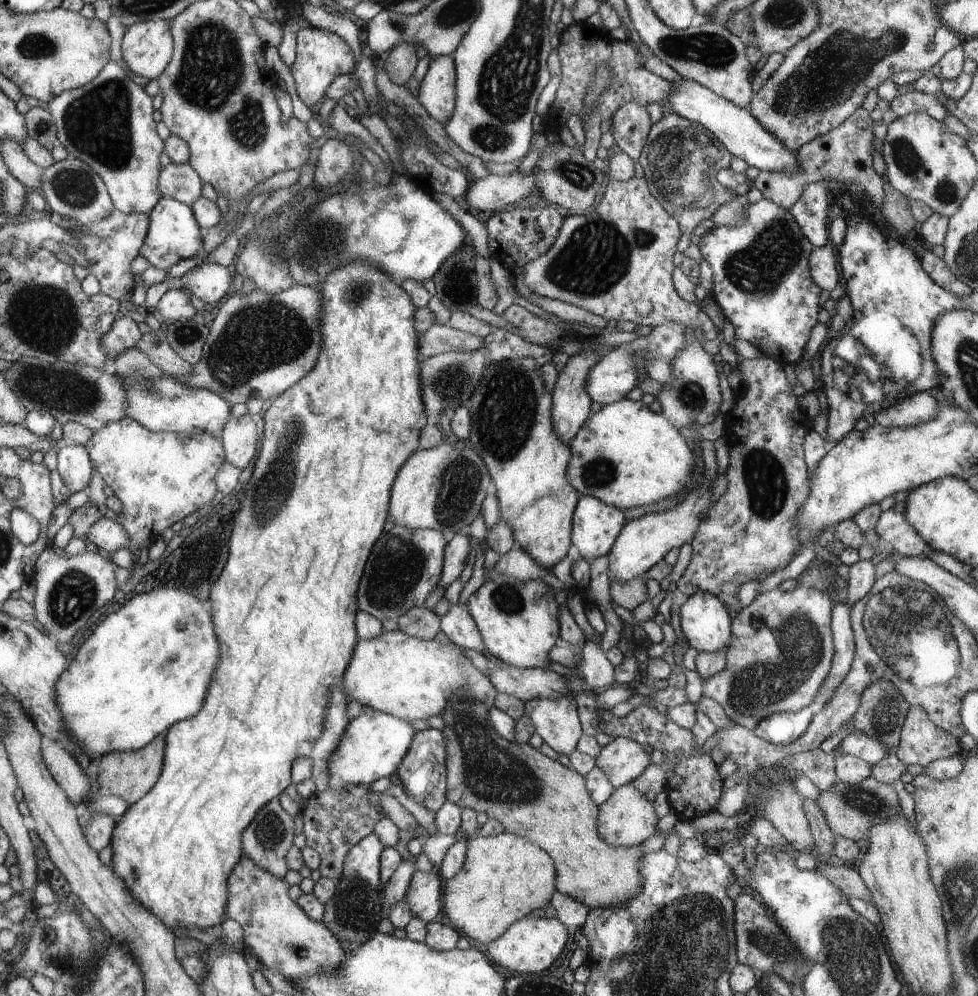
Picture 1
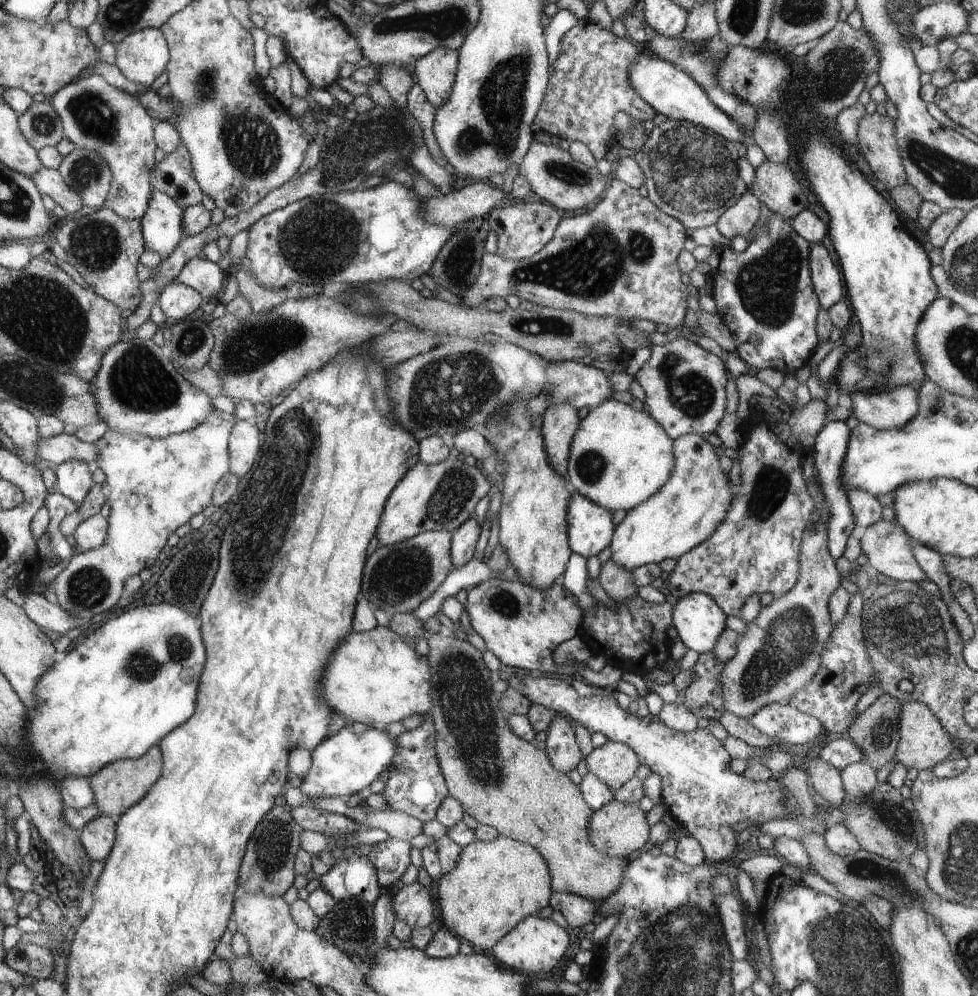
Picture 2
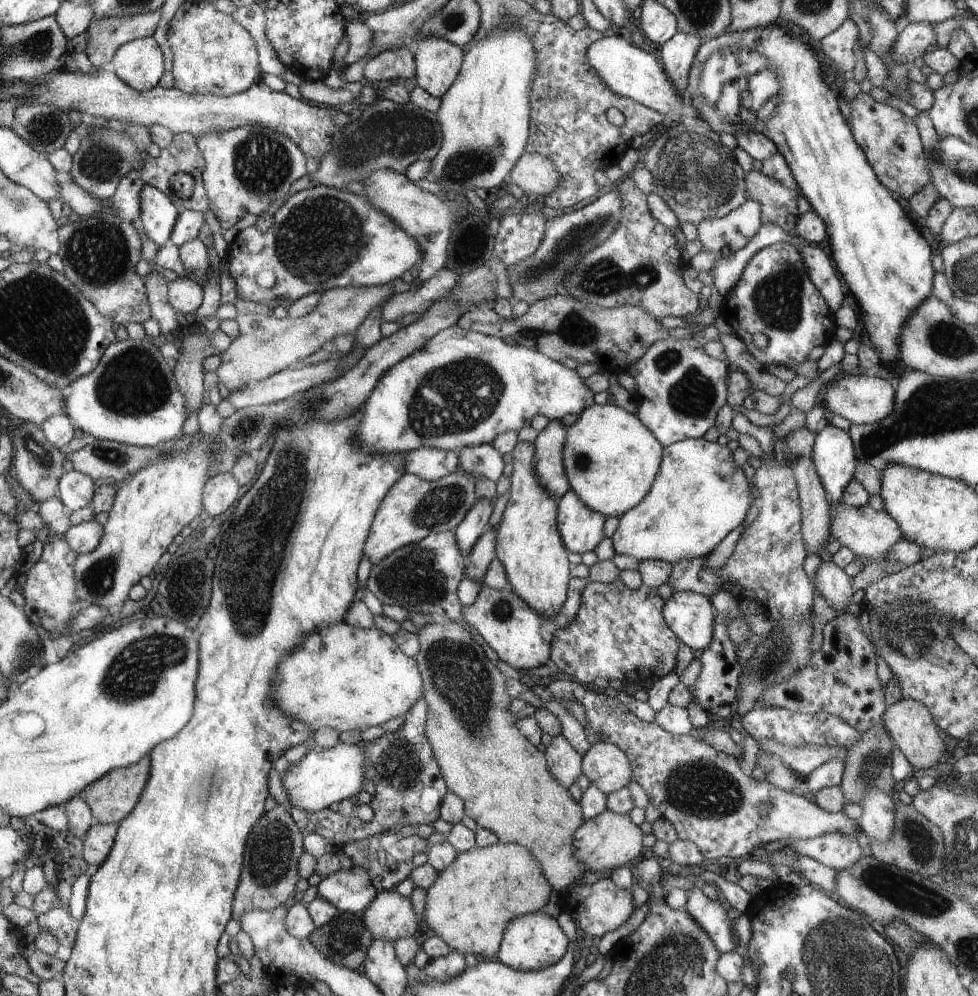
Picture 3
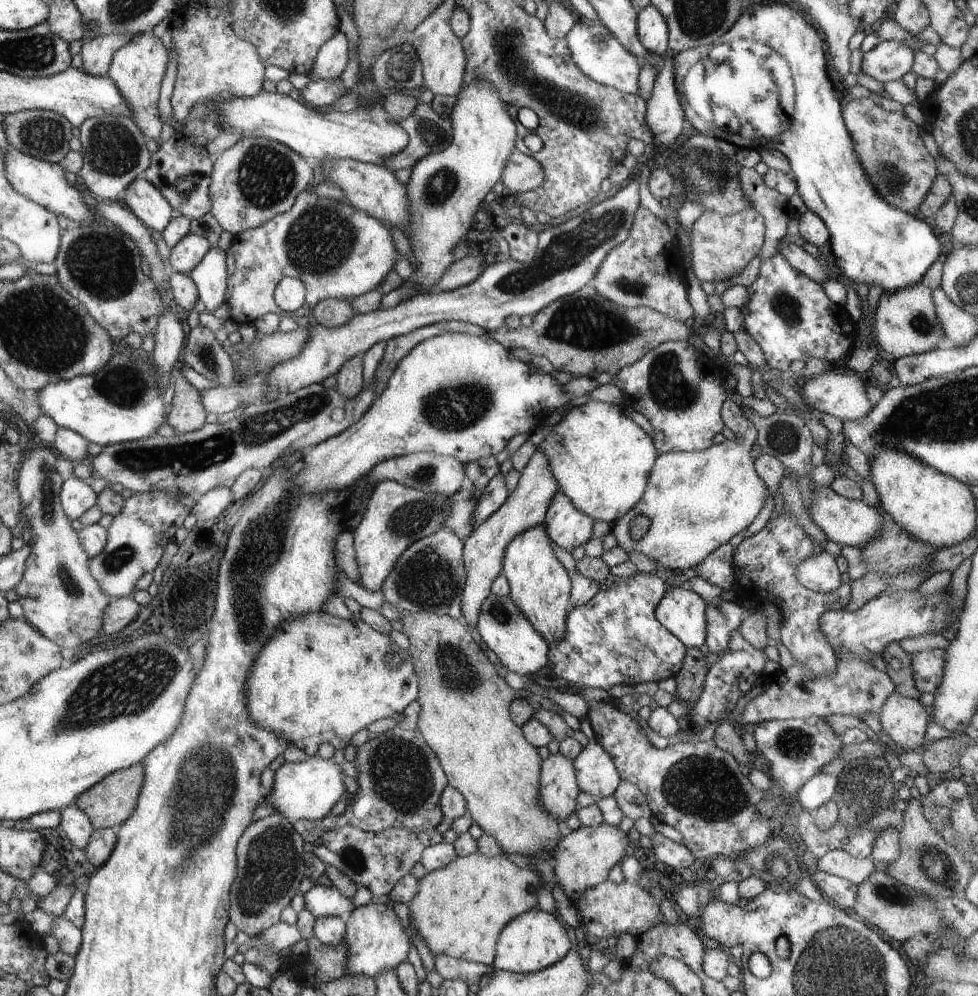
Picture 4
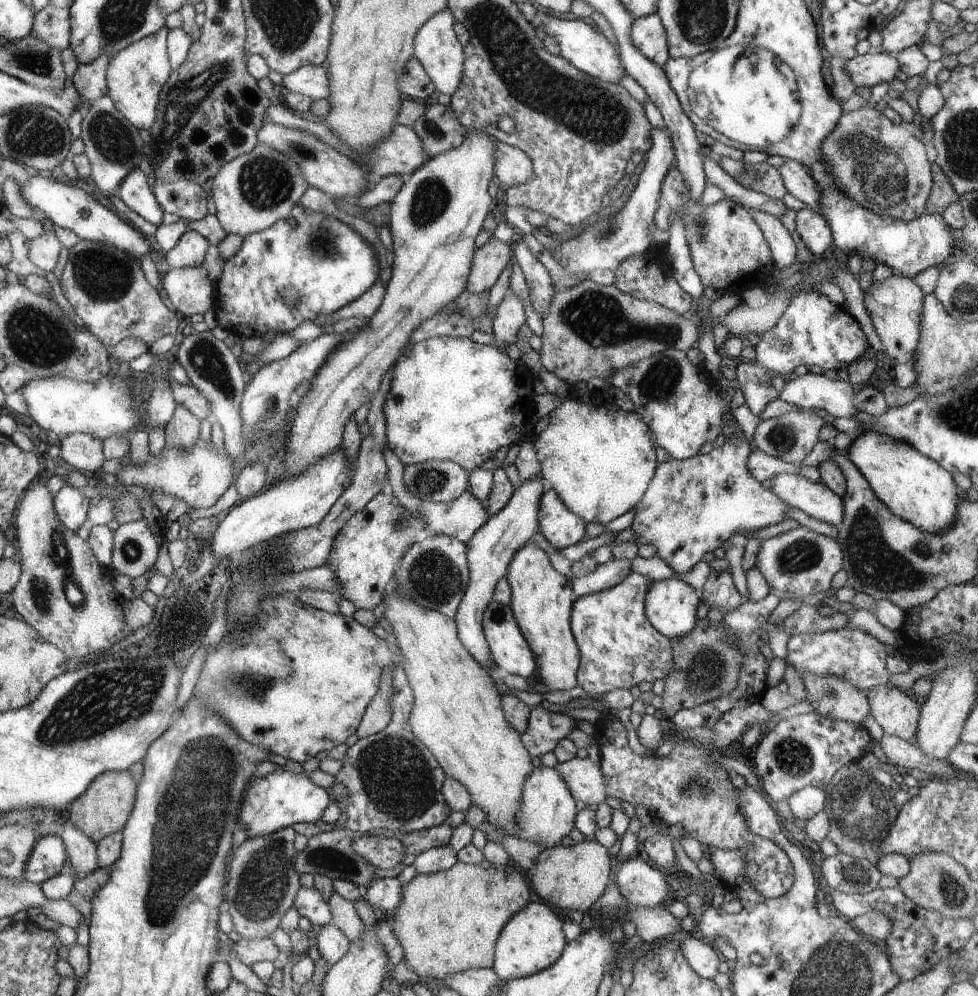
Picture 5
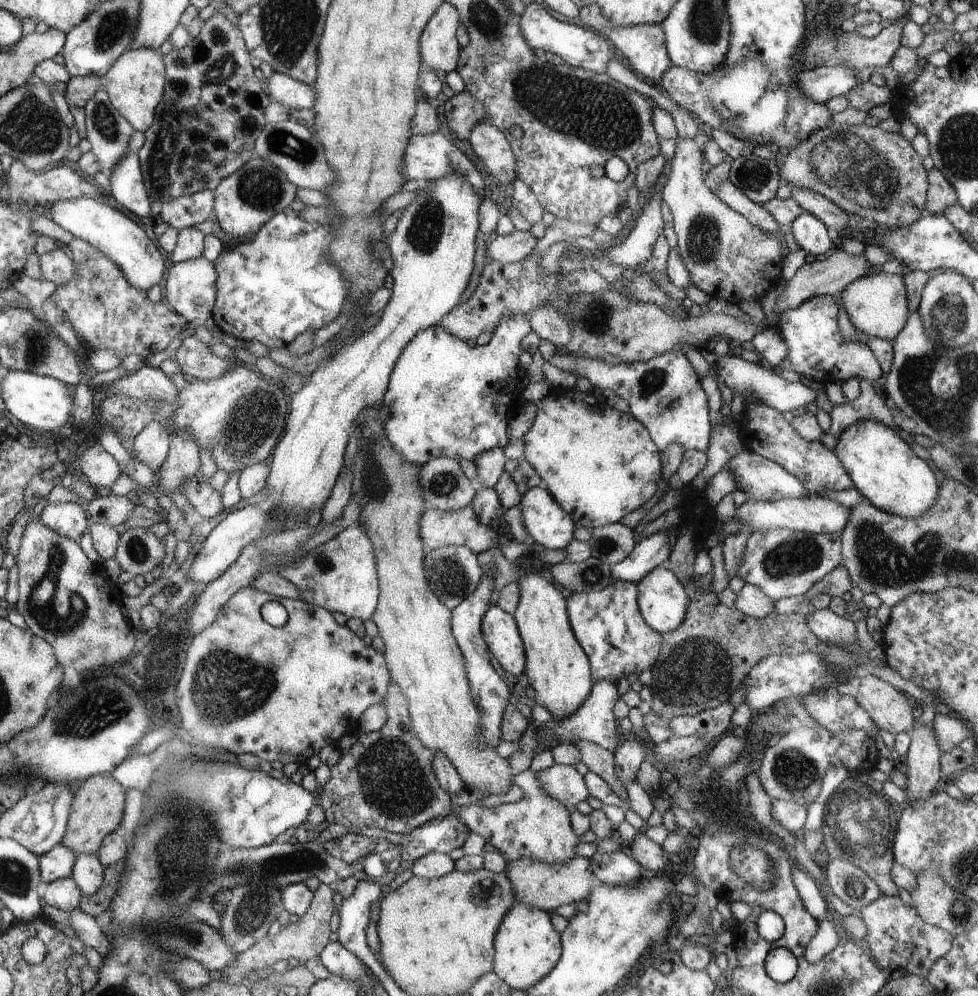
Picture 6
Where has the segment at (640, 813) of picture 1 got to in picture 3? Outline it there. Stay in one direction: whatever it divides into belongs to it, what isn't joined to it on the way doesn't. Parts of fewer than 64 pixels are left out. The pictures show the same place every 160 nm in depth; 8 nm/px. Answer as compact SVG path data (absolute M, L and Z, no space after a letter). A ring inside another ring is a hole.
M602 811L596 818L591 818L579 826L574 836L576 858L589 868L588 876L609 874L618 867L630 866L636 857L646 854L643 836L640 827L628 815Z

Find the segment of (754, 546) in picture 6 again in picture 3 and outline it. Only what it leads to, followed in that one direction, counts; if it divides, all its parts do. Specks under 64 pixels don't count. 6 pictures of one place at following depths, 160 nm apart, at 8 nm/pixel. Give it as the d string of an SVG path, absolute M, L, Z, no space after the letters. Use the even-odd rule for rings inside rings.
M822 560L811 581L834 611L845 612L855 592L851 579L834 561Z

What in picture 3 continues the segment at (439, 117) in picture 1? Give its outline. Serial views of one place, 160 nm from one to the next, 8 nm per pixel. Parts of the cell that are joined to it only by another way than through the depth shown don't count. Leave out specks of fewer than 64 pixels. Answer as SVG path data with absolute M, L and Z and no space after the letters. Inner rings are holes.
M424 37L414 44L412 51L415 58L415 77L418 86L426 90L428 94L441 99L457 79L461 66L464 64L466 48L440 37Z

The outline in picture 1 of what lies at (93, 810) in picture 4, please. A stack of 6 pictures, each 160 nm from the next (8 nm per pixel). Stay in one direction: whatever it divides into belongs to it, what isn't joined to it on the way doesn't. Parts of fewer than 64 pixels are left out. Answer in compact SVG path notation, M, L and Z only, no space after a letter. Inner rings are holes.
M165 734L154 738L149 745L137 751L114 751L105 754L95 763L100 792L108 792L127 802L129 805L140 801L160 780L164 772Z

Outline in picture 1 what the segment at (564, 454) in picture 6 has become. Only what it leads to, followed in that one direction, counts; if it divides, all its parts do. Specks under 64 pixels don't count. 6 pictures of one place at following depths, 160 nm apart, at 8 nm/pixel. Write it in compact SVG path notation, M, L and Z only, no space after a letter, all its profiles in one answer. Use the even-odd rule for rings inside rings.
M622 398L602 406L582 424L569 446L572 458L567 474L577 492L623 512L676 496L696 466L690 441L662 413L653 413L641 400Z

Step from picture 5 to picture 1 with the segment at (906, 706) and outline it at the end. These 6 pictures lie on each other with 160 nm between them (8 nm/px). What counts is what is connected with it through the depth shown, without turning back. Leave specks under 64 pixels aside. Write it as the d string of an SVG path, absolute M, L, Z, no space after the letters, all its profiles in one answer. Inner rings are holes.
M911 705L901 727L901 737L894 753L906 766L920 764L920 766L927 767L932 761L953 757L961 750L958 745L959 739L936 726L930 720L926 709L920 705Z

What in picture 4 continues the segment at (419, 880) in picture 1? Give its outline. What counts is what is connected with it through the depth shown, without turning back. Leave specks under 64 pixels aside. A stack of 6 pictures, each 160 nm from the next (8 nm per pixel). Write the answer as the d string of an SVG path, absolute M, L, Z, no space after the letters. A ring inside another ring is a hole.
M373 900L366 906L355 909L345 924L345 938L348 944L346 968L350 976L364 974L364 976L374 978L378 974L385 973L386 970L396 970L406 960L410 938L406 936L400 920L390 908L382 904L374 904Z

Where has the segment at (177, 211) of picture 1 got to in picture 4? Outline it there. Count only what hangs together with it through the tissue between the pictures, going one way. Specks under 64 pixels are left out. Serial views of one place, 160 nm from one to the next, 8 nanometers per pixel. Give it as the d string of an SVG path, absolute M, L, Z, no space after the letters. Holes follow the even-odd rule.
M136 179L120 200L147 228L163 232L173 220L173 206L148 179Z

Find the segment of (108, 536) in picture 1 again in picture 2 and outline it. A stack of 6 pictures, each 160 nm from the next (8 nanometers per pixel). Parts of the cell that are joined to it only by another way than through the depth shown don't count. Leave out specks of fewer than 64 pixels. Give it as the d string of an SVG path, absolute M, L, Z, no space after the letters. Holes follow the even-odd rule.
M94 515L84 519L70 535L75 550L89 551L101 547L108 540L108 519Z

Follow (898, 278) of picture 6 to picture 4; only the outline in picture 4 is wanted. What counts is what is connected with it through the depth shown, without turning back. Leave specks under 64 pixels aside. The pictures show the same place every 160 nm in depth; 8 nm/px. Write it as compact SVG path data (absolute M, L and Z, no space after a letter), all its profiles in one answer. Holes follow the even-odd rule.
M924 284L900 290L898 294L884 294L878 300L874 312L873 338L878 346L896 359L915 354L924 354L936 349L947 348L950 340L944 338L942 324L936 314L936 304L932 300L932 289Z

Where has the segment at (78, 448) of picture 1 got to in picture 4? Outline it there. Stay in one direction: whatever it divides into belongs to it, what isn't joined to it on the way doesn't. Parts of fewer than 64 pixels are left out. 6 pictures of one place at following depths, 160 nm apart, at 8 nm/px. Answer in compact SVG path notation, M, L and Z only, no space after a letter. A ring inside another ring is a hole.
M72 475L66 478L66 483L62 486L61 502L66 517L72 521L81 518L86 510L97 505L97 495L86 480Z

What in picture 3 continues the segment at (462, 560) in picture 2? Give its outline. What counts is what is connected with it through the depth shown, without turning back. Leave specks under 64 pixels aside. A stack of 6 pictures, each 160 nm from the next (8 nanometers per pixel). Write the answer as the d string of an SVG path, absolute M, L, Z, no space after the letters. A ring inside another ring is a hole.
M482 497L478 499L477 504L465 514L461 524L453 529L458 546L464 555L469 553L472 545L477 543L481 534L488 528L494 506L492 498Z

